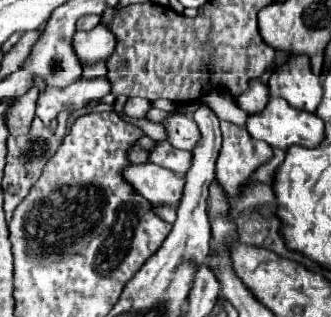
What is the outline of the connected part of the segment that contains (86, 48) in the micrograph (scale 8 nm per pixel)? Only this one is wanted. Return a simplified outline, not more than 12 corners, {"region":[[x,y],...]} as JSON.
{"region":[[102,22],[76,32],[74,50],[84,64],[110,58],[114,32]]}

